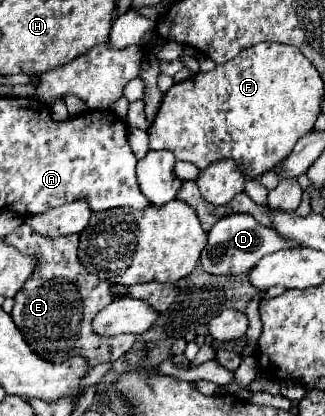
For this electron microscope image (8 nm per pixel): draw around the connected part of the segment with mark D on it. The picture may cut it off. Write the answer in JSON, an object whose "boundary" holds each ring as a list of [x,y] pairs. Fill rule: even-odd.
{"boundary":[[[230,214],[228,218],[222,218],[220,222],[216,222],[212,226],[212,230],[208,232],[208,244],[202,252],[200,266],[208,274],[228,274],[228,276],[246,274],[248,270],[252,270],[256,266],[256,262],[262,256],[274,254],[274,252],[286,250],[286,248],[298,248],[298,246],[294,242],[288,242],[286,238],[280,238],[280,234],[276,234],[276,230],[260,226],[250,214]]]}

